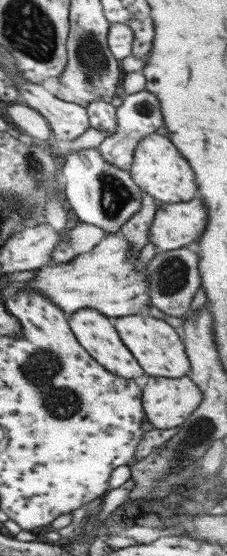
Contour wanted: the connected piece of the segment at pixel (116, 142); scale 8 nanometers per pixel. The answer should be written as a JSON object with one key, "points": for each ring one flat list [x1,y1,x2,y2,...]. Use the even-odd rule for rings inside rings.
{"points":[[148,90,132,93,127,95,122,104,117,107,116,131,105,137,98,149,107,163,110,162,120,169,129,170,137,143,162,127,165,127,165,121,158,97]]}

